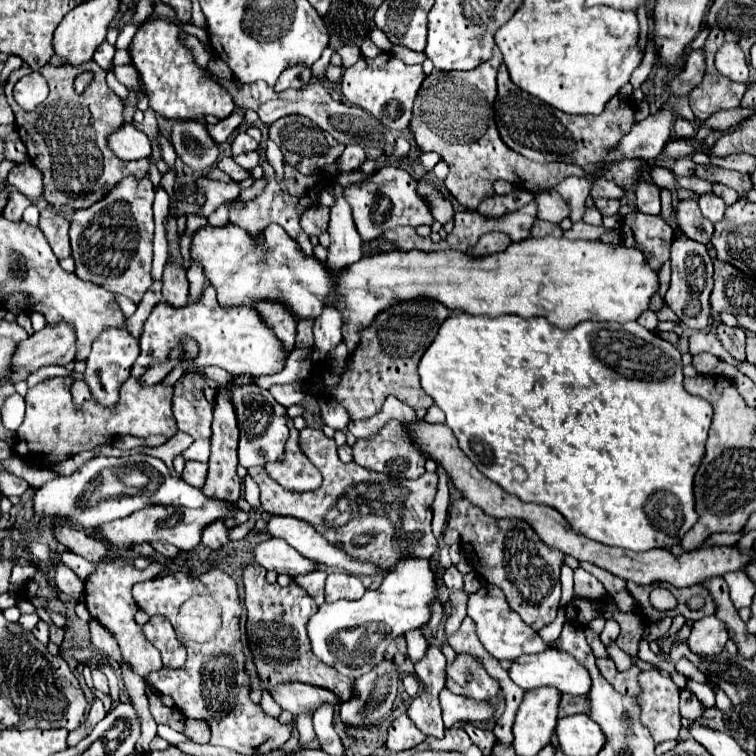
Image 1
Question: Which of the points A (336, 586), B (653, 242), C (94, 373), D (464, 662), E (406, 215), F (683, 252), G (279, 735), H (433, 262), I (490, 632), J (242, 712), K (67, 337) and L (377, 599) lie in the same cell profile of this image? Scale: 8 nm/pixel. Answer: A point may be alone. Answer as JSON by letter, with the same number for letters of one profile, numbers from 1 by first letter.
{"A":1,"B":2,"C":3,"D":4,"E":5,"F":6,"G":7,"H":8,"I":9,"J":7,"K":10,"L":11}

